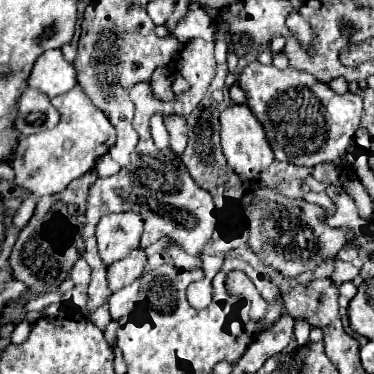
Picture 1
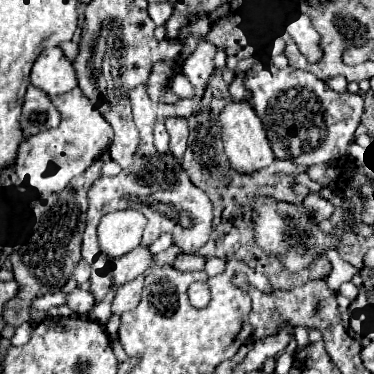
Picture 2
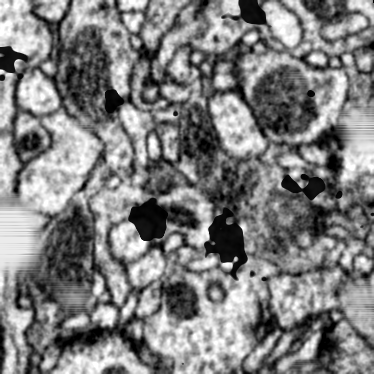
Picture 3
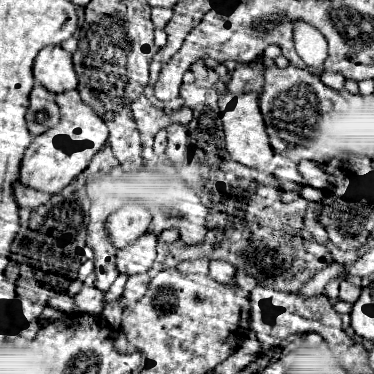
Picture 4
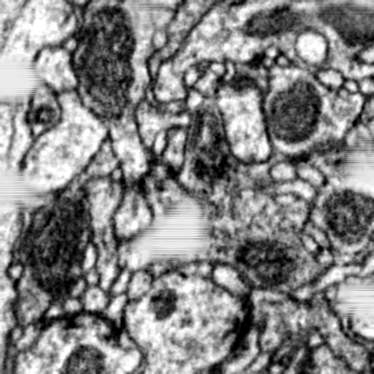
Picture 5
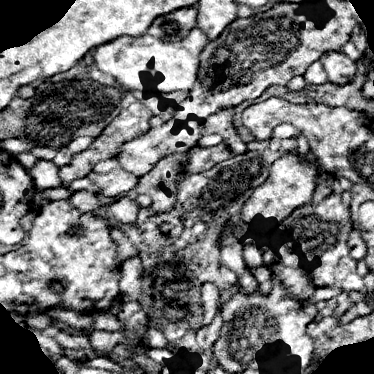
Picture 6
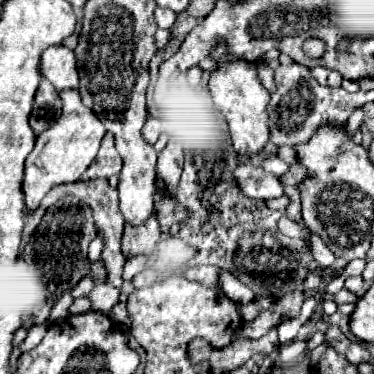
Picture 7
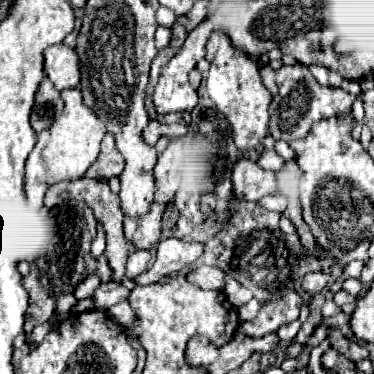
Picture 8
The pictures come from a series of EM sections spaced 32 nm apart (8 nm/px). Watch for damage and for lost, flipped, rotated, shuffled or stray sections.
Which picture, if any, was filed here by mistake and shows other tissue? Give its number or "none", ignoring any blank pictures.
none

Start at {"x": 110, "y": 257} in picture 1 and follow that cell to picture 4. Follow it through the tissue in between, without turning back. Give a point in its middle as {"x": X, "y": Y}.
{"x": 125, "y": 228}

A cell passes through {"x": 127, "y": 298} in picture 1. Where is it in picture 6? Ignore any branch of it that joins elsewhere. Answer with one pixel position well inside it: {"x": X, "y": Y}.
{"x": 84, "y": 202}

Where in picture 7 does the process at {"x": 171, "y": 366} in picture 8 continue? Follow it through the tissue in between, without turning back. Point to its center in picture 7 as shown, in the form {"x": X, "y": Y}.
{"x": 165, "y": 319}

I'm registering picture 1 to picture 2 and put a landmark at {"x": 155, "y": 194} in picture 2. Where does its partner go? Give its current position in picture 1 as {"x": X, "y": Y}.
{"x": 155, "y": 194}

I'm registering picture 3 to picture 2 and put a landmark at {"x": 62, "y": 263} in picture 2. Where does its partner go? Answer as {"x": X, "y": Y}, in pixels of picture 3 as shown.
{"x": 76, "y": 282}

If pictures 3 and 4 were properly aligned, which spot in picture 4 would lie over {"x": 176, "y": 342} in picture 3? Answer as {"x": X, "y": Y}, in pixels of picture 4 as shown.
{"x": 152, "y": 338}

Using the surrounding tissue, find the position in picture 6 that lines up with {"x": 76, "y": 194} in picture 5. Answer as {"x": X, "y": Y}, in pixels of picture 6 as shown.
{"x": 120, "y": 98}

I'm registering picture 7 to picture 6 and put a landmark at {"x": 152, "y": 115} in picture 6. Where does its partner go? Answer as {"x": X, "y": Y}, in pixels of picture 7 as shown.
{"x": 108, "y": 177}

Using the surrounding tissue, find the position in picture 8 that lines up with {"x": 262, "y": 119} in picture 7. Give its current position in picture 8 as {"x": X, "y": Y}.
{"x": 262, "y": 119}

